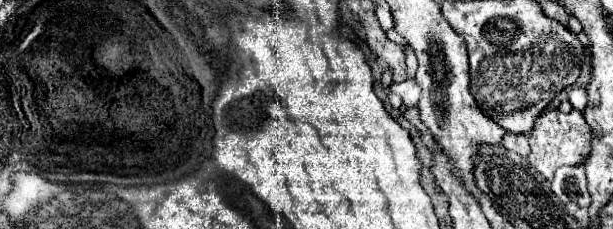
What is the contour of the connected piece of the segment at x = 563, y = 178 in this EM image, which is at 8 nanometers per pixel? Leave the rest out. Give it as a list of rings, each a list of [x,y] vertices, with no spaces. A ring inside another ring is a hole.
[[[583,164],[561,166],[555,172],[555,178],[551,182],[551,190],[555,192],[555,196],[563,204],[575,202],[581,208],[587,208],[591,204],[591,196],[587,192],[587,178],[585,178]]]

